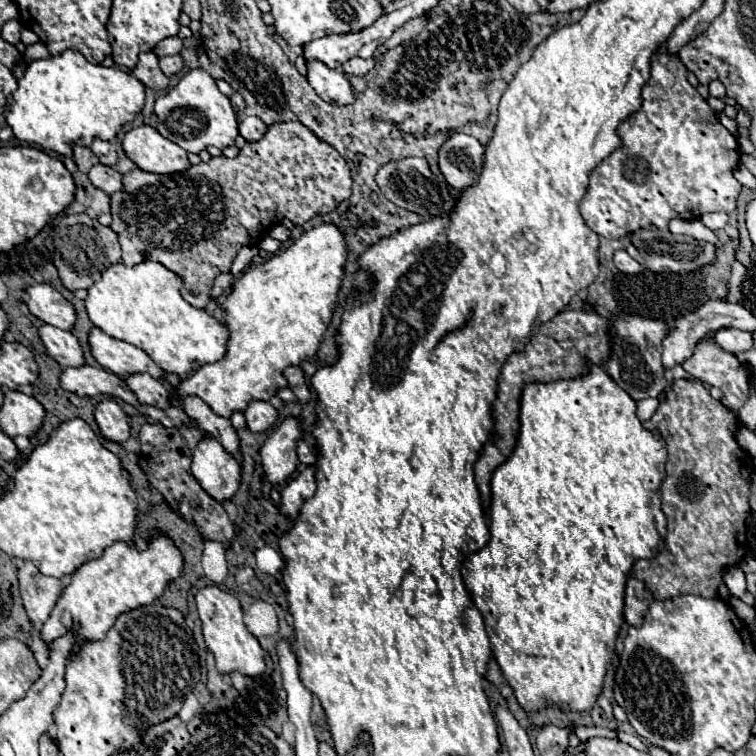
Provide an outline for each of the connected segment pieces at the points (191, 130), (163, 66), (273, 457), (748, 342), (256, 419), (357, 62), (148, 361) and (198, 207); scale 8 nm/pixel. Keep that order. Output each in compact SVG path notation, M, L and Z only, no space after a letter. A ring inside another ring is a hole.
M202 68L186 72L184 78L166 96L160 96L156 100L154 112L158 116L156 130L164 138L194 154L208 146L216 146L220 150L232 146L238 136L238 122L230 98L218 90L216 80Z
M176 54L176 56L162 56L160 58L160 70L166 76L178 74L182 70L182 58L180 58L180 54Z
M286 418L262 444L260 458L266 480L272 486L284 484L296 472L296 442L302 430L296 418Z
M724 328L718 330L714 336L716 344L720 344L726 352L742 352L752 348L752 336L748 332L736 330L736 328Z
M254 400L244 410L244 416L246 416L246 422L248 422L248 430L264 432L264 430L268 430L268 428L272 428L276 424L278 412L276 412L276 408L270 402Z
M350 58L350 60L346 60L346 62L342 64L340 70L342 70L344 74L364 76L364 74L368 74L368 72L374 68L374 64L376 64L374 58L370 58L370 60L364 60L364 58Z
M96 326L88 334L88 344L98 364L120 378L134 374L134 372L148 372L152 378L162 378L164 374L144 350L128 342L110 338Z
M282 122L282 124L272 124L268 128L268 132L262 136L262 140L258 142L248 142L240 154L236 158L226 158L226 156L218 156L218 158L212 158L210 162L200 162L198 166L190 166L188 170L184 172L176 172L176 174L150 174L150 172L144 172L144 170L130 170L126 176L124 176L124 188L118 192L118 194L112 194L110 200L112 200L112 230L118 234L118 240L120 240L120 246L122 246L122 262L126 266L136 266L140 262L146 262L146 260L154 260L154 262L160 262L162 266L166 266L168 270L172 270L176 276L182 278L182 288L180 288L180 294L186 302L190 302L194 308L204 308L208 302L210 302L210 288L212 288L212 282L218 274L222 272L230 272L230 266L232 266L232 260L236 258L238 250L246 244L258 244L260 238L262 238L262 232L268 230L266 224L278 224L282 222L284 218L292 220L294 224L304 224L308 220L312 220L314 216L324 216L328 212L332 212L342 200L350 198L350 190L352 188L352 178L350 178L350 168L346 166L344 158L332 148L332 146L326 146L326 142L318 142L318 138L314 138L314 134L310 130L306 130L306 126L302 126L300 122Z

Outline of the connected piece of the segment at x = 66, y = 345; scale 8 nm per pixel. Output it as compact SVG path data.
M44 324L40 326L38 336L44 342L48 356L54 358L60 366L82 366L84 364L82 348L72 332Z

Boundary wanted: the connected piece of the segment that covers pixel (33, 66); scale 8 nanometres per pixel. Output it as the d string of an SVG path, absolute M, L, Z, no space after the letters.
M64 50L60 56L40 58L28 64L24 78L18 80L16 92L6 100L6 124L12 128L14 136L22 142L40 146L42 150L52 150L62 156L72 156L72 146L90 146L94 138L114 140L118 130L134 120L144 106L144 84L132 74L120 68L106 68L102 64L90 64L76 50Z

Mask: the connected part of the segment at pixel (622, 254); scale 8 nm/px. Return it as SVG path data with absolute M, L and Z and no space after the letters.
M616 250L616 252L614 252L614 266L616 266L620 272L624 272L624 274L638 274L638 272L644 270L634 258L628 256L626 250Z

